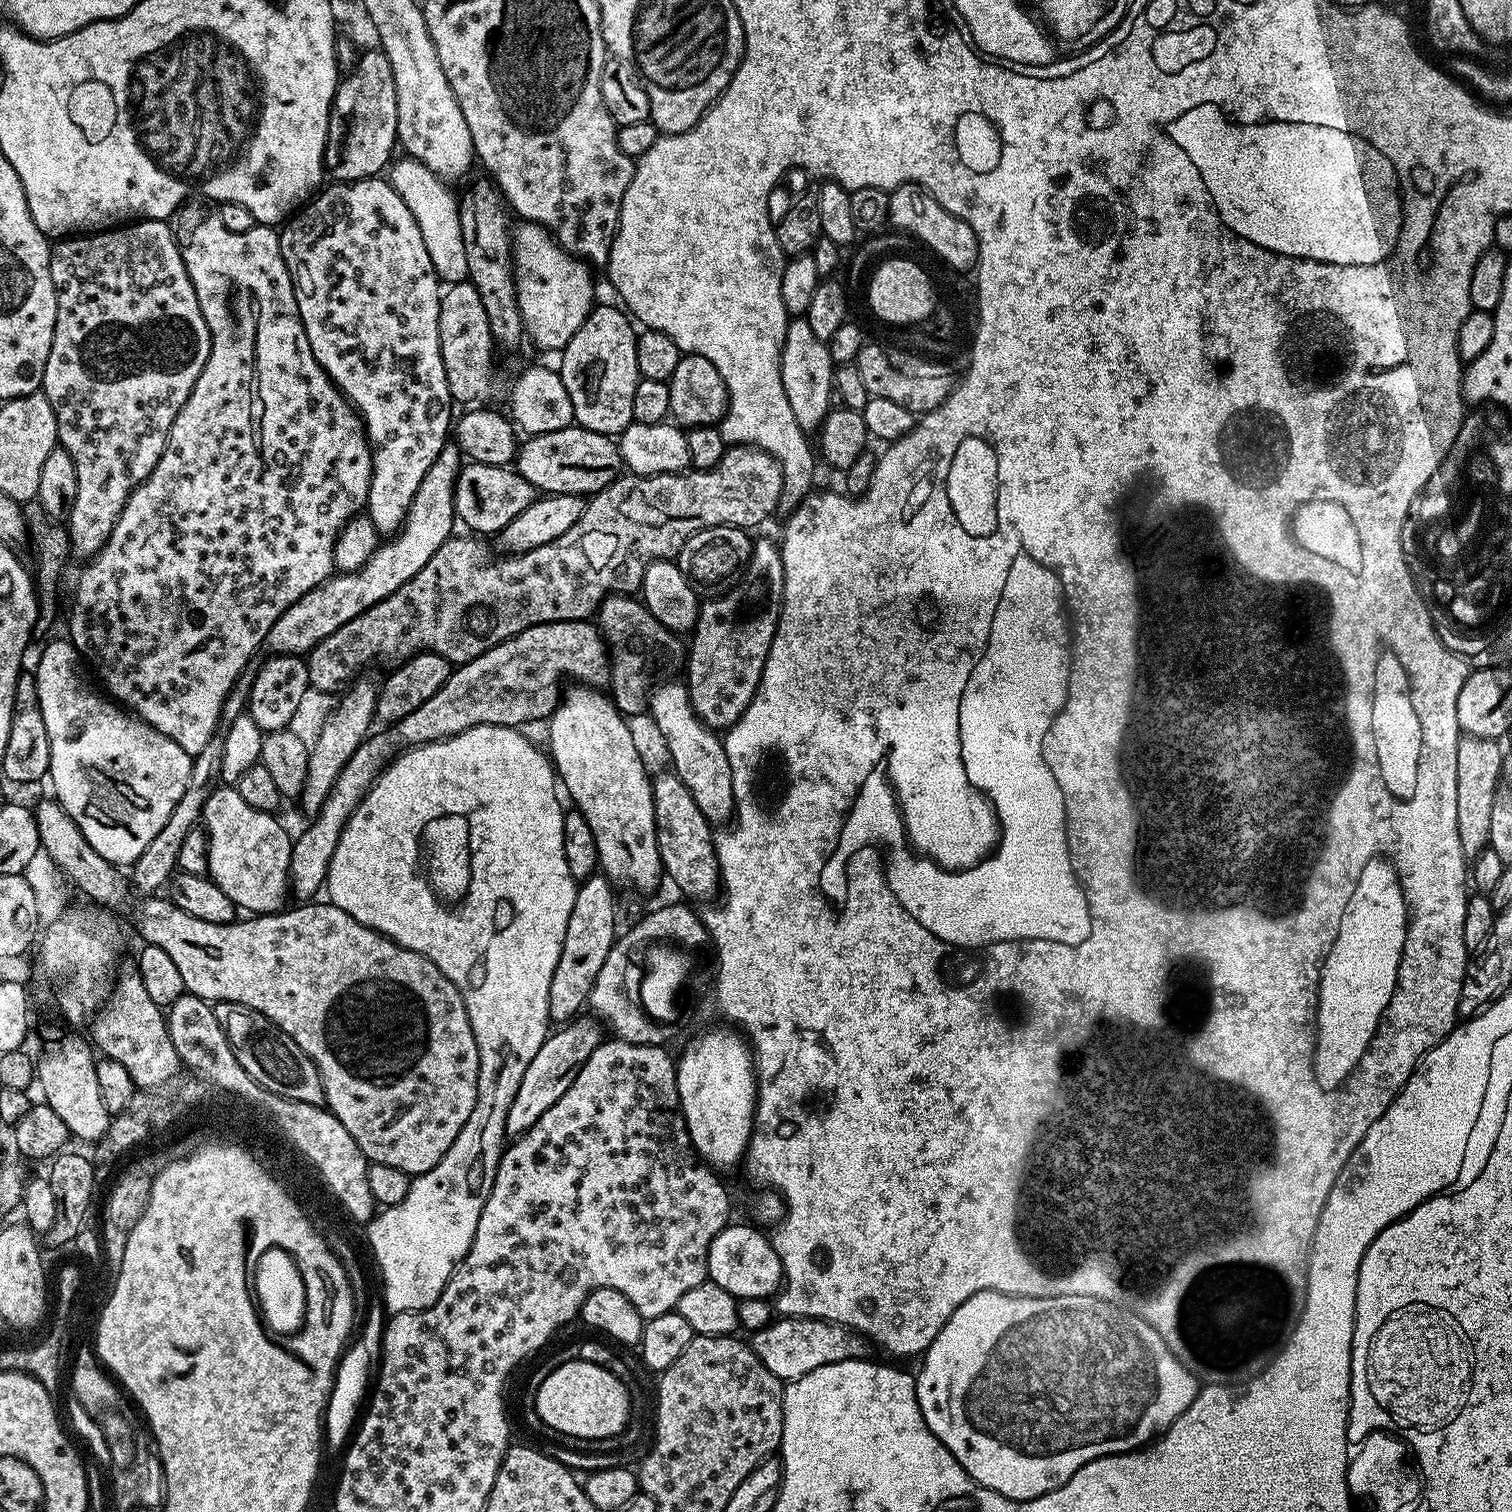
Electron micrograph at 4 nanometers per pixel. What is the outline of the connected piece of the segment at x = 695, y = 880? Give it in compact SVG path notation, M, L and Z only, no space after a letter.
M675 771L660 772L651 777L654 794L654 822L658 838L658 852L664 872L685 892L696 900L708 900L721 891L720 863L716 857L713 825L698 810L698 802L690 798L690 790Z

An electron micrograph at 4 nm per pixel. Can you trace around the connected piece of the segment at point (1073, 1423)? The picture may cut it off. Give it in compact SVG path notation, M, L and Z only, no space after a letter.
M979 1292L974 1294L970 1298L966 1298L966 1302L962 1302L962 1306L958 1306L958 1310L954 1310L954 1314L950 1314L946 1326L942 1326L942 1330L936 1335L927 1352L923 1353L923 1360L924 1365L921 1366L920 1372L915 1373L916 1401L922 1410L922 1418L926 1418L926 1426L936 1435L938 1442L942 1442L942 1446L946 1446L946 1450L950 1450L950 1454L954 1454L954 1458L960 1463L962 1470L966 1470L966 1474L970 1474L970 1478L974 1478L974 1482L986 1486L988 1492L997 1492L1011 1500L1036 1500L1042 1494L1058 1490L1058 1486L1066 1484L1070 1477L1076 1475L1079 1468L1086 1467L1089 1462L1099 1459L1100 1456L1117 1456L1120 1452L1134 1452L1143 1449L1157 1433L1167 1428L1173 1420L1179 1418L1191 1406L1198 1391L1198 1377L1168 1349L1162 1334L1158 1334L1158 1330L1154 1330L1154 1326L1150 1326L1135 1314L1129 1314L1127 1311L1109 1304L1107 1300L1079 1296L1078 1294L1066 1294L1065 1296L1011 1296L1005 1292Z

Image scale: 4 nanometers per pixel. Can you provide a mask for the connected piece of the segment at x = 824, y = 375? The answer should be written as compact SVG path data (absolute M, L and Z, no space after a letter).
M807 318L789 319L786 338L780 351L780 377L782 378L780 389L786 394L786 402L790 402L794 422L798 422L798 426L805 434L815 433L834 404L834 365L826 341L817 338L814 330L810 330L810 322Z

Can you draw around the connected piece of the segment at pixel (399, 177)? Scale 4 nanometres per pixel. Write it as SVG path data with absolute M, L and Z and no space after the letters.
M411 158L403 159L397 159L391 165L392 188L402 198L402 202L406 202L406 210L414 214L414 222L418 222L418 230L422 230L422 242L426 242L426 250L430 254L430 262L434 262L438 279L448 286L463 284L468 280L468 267L466 246L462 242L462 222L457 193L452 193L448 189L451 187L439 176L435 176L422 162Z

